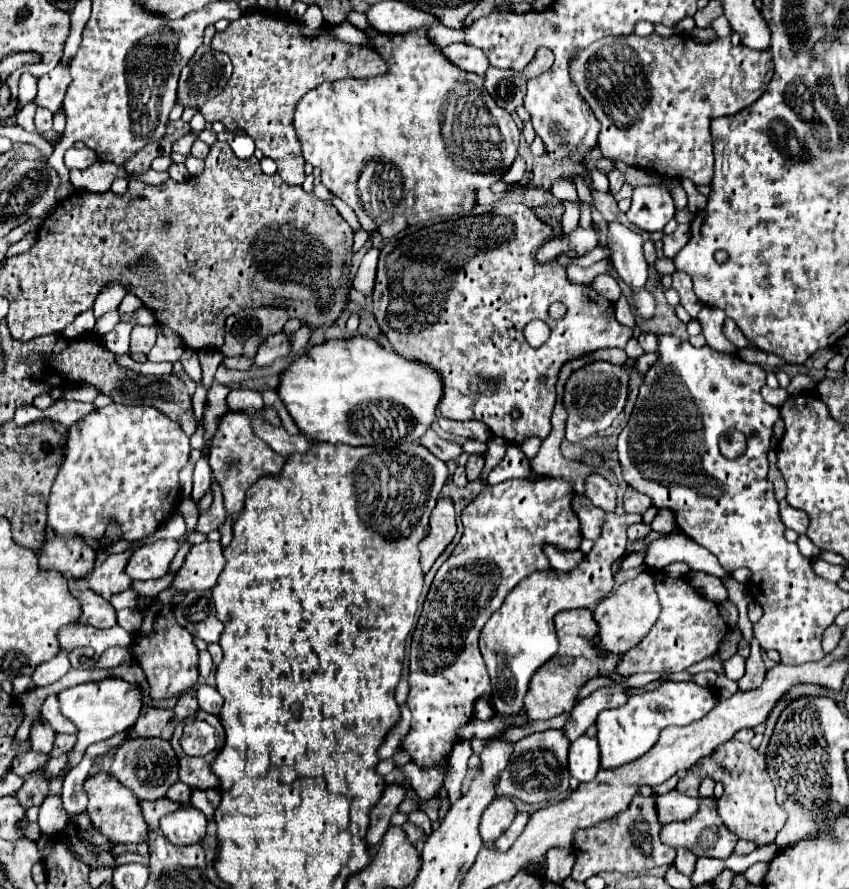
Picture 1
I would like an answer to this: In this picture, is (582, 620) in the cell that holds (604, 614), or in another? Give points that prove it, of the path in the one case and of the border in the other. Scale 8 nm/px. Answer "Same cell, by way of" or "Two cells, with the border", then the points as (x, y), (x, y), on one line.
Two cells, with the border (592, 609), (594, 619), (599, 627), (595, 644), (600, 648), (601, 654), (614, 652), (623, 656)

